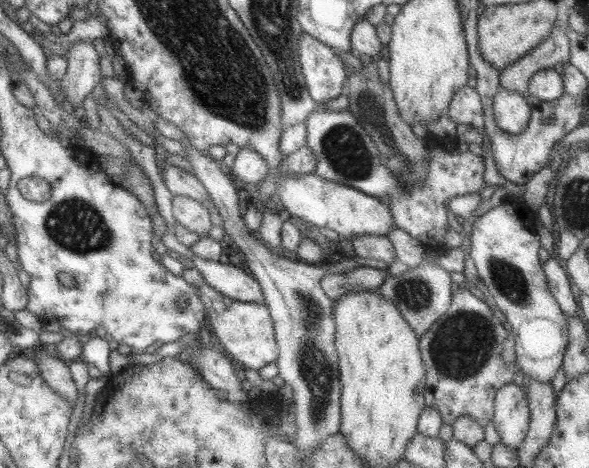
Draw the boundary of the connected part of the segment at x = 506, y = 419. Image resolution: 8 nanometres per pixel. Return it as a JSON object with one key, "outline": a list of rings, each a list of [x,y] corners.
{"outline":[[[512,383],[497,391],[494,404],[492,426],[502,445],[518,448],[529,425],[529,408],[525,391]]]}

